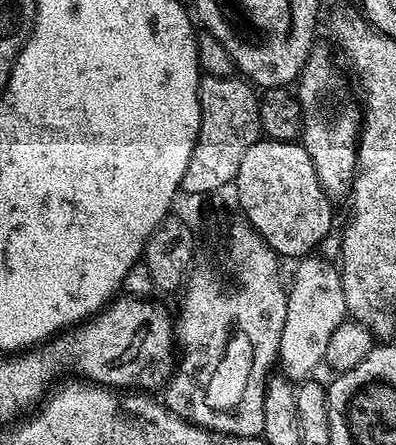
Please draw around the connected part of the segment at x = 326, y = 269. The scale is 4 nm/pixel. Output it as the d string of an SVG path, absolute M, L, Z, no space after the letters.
M309 254L299 261L292 284L287 289L286 326L282 326L282 342L278 368L293 382L303 382L313 375L316 367L324 364L330 334L348 316L346 298L342 294L340 270L335 263L323 260L320 254Z

